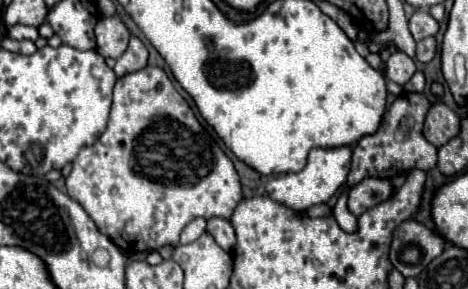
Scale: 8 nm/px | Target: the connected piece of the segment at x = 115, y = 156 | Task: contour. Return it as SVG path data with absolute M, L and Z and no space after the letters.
M146 65L144 69L140 71L134 71L134 73L128 73L124 77L120 77L116 81L116 87L114 87L114 101L112 101L112 109L110 109L110 121L108 121L108 127L106 131L98 137L98 141L90 147L84 147L78 157L74 159L74 165L72 165L72 173L66 177L66 189L68 189L68 195L78 201L82 205L82 209L90 215L90 219L94 221L94 225L98 227L100 233L108 235L122 251L126 251L128 255L132 253L138 253L138 251L152 251L152 249L158 249L162 245L178 245L178 237L180 237L180 231L196 217L204 217L204 219L210 219L210 217L222 217L222 219L230 219L236 205L244 199L242 195L242 185L240 185L240 177L234 169L234 163L232 159L216 145L216 141L212 139L212 135L208 131L204 131L204 127L200 125L200 121L196 119L194 111L190 109L190 105L186 103L186 99L176 91L176 87L172 85L170 77L160 69L160 67L152 67L152 65Z

